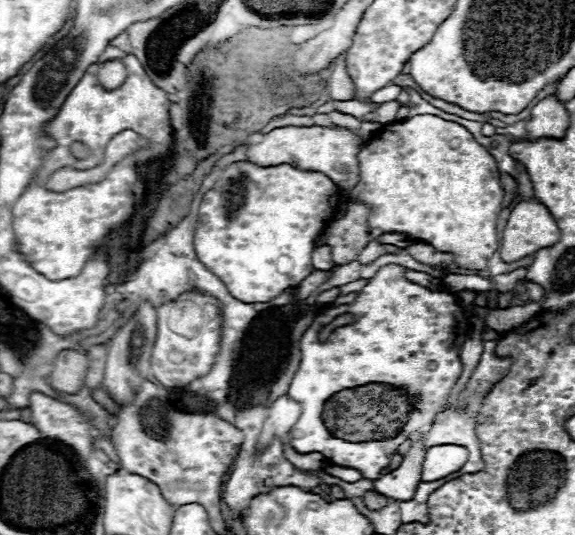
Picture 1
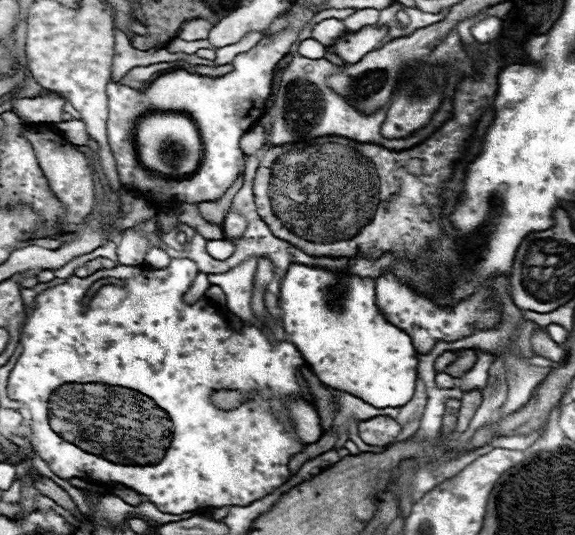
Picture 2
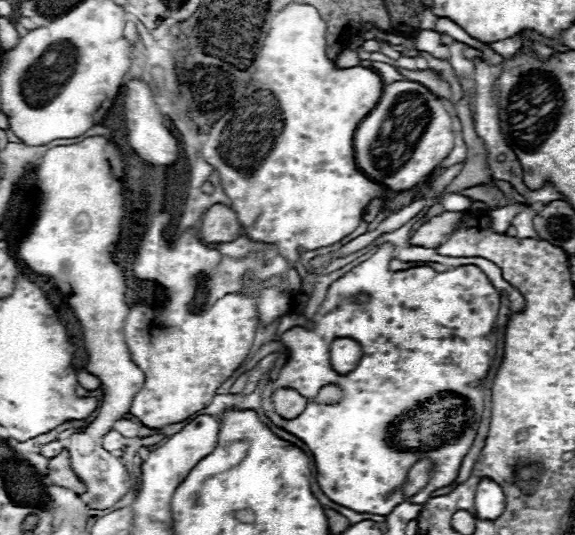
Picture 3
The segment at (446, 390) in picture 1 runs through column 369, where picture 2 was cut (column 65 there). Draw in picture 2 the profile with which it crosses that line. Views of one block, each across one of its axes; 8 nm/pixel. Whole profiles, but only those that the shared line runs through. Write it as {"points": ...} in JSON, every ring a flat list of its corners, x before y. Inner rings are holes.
{"points":[[188,258,172,260,162,270,152,270,148,266,114,266,108,270,98,270,88,278,72,276,64,284,44,290,36,298,36,308,26,318,20,332,22,354,10,372,8,396,12,400,24,402,30,410,30,450,36,452,56,476,66,480,82,476,100,484,122,484,142,494,148,502,156,504,158,510,166,514,184,514,194,510,198,512,210,506,248,506,254,500,264,498,290,478,288,460,290,456,302,452,304,444,296,438,294,432,290,432,290,420,288,414,282,410,278,396,302,396,296,382,296,370,304,364,304,358,292,342,270,344,270,340,254,326,244,326,238,332,228,328,224,318,206,298,198,300,196,304,186,304,182,296,194,282,194,278,196,264],[100,278,120,278,124,280,124,286,102,286,90,300,88,308,82,312,83,297,88,288],[68,382,104,382,110,386,132,388,152,398,154,404,162,408,174,424,172,442,164,458,152,466,126,466,88,454,78,446,64,442,48,424,48,398,52,390,56,390,56,386],[222,388,260,390,260,396,230,412,214,410,210,402,210,392]]}

